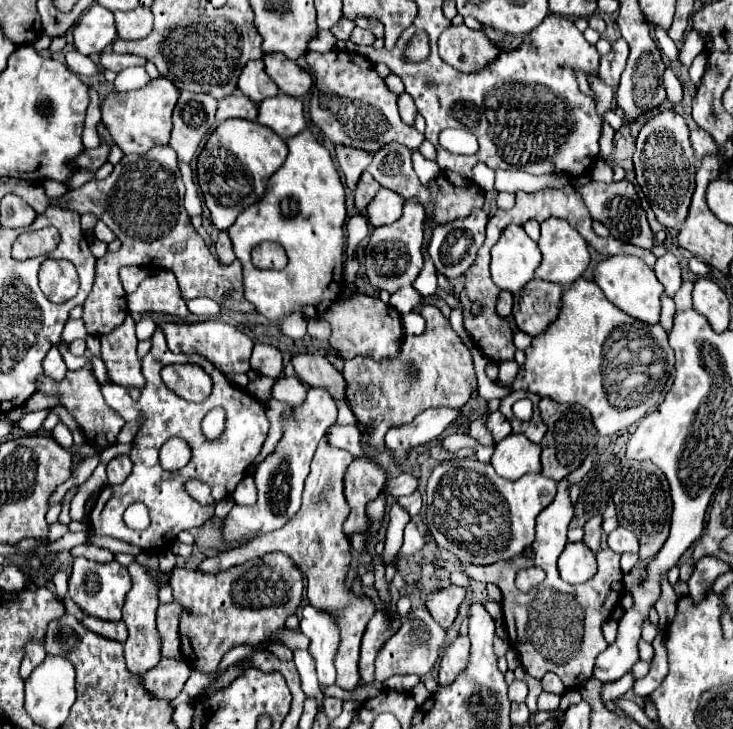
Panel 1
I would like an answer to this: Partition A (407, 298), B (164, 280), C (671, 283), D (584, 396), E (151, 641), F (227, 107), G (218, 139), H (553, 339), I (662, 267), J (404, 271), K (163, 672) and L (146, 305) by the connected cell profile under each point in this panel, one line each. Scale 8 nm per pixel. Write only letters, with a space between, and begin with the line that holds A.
A
B L
C I
D H
E
F
G
J
K

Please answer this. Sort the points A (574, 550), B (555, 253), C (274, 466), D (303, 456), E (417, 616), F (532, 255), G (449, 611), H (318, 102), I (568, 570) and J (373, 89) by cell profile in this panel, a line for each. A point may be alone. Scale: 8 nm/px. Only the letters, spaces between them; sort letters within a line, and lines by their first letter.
A I
B
C D
E
F
G
H J

